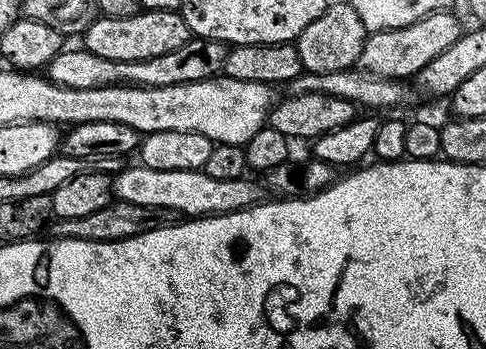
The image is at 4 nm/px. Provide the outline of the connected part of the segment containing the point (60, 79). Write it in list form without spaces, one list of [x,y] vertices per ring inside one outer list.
[[[194,36],[184,46],[179,46],[177,50],[172,50],[168,54],[160,54],[156,58],[144,58],[136,62],[116,62],[112,58],[100,58],[100,54],[87,52],[85,47],[78,46],[75,52],[64,50],[52,58],[52,62],[44,69],[46,79],[60,86],[72,86],[72,90],[92,90],[100,86],[112,86],[113,84],[137,84],[140,88],[155,88],[156,86],[176,86],[177,84],[187,84],[188,82],[204,82],[212,80],[222,72],[222,67],[226,61],[227,45],[221,40]]]

